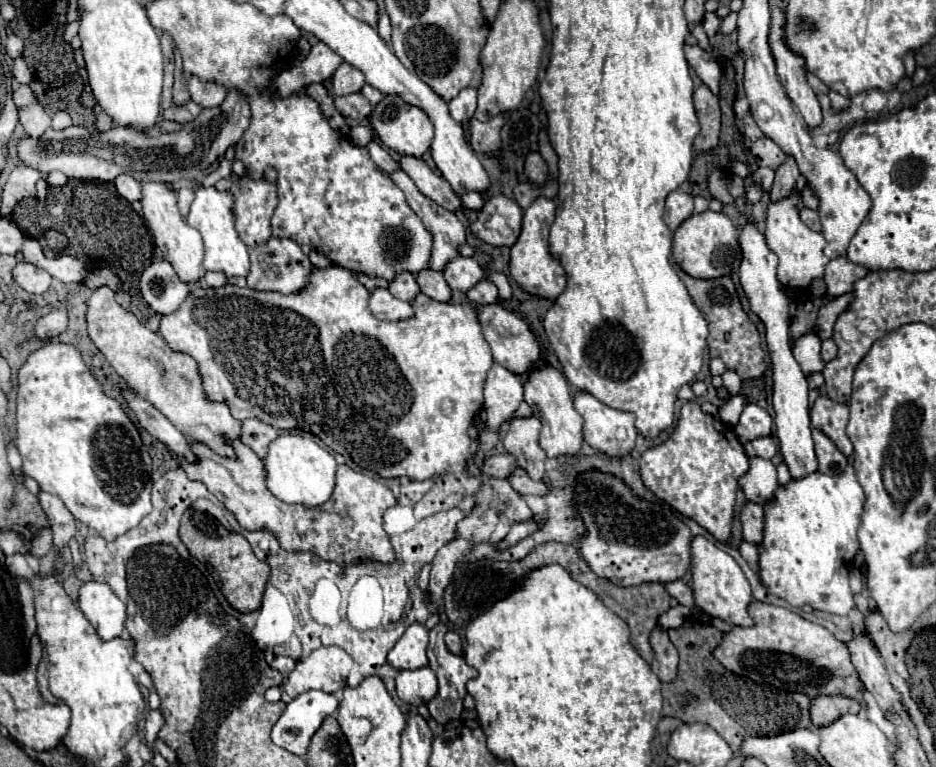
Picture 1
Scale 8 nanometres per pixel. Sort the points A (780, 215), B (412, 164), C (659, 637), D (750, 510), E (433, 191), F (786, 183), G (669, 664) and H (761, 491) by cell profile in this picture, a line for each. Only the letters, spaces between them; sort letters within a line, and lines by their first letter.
A
B E
C G
D
F
H

